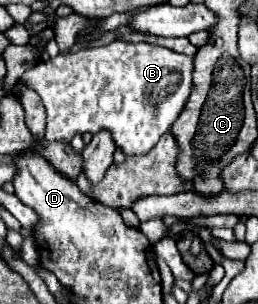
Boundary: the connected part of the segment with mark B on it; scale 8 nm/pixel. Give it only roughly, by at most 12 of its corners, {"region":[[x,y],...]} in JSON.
{"region":[[122,39],[40,61],[46,141],[108,129],[142,155],[194,57]]}

